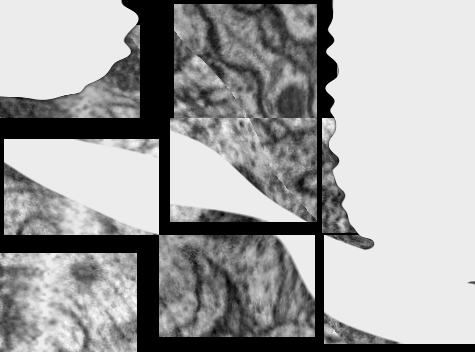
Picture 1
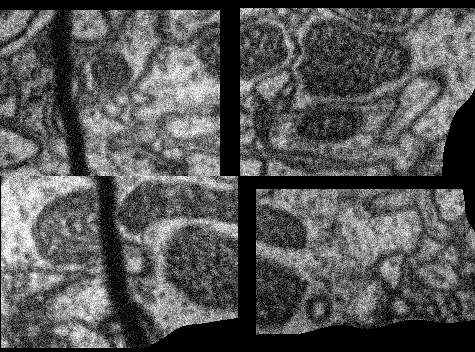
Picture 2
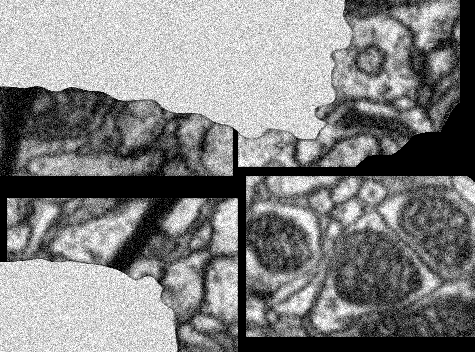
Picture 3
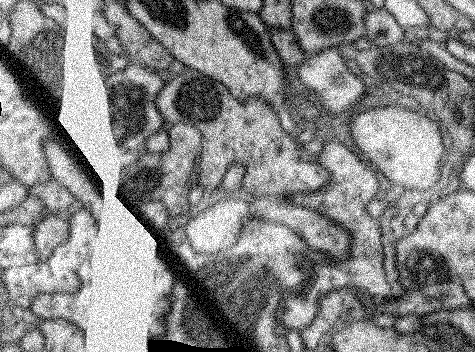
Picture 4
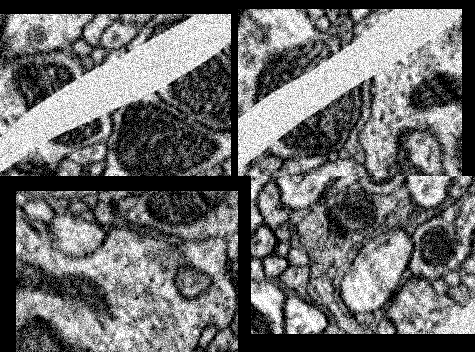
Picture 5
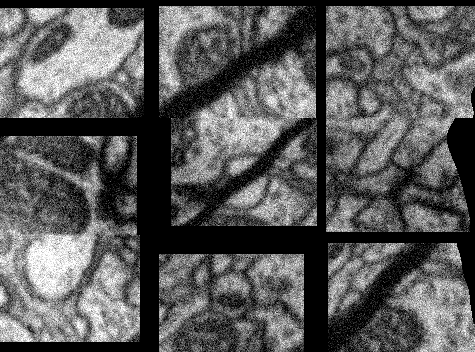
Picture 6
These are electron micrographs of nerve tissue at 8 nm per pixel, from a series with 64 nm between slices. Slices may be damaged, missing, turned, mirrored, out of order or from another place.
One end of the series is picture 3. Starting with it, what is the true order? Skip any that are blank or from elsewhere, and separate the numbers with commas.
3, 1, 5, 2, 6, 4

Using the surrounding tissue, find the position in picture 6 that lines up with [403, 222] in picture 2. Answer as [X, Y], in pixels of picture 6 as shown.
[375, 17]

